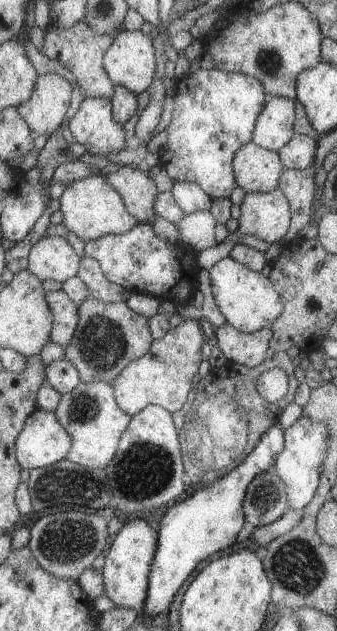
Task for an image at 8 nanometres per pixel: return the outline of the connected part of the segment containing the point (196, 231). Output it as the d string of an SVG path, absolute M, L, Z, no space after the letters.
M207 210L186 214L174 225L179 230L184 245L192 248L193 252L198 253L212 246L216 246L216 223L211 211Z

